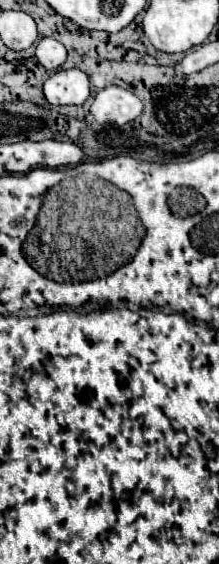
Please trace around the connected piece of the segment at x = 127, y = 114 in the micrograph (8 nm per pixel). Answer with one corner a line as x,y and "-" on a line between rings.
105,87
99,91
91,105
91,115
97,123
113,123
113,125
125,125
133,119
137,119
143,111
141,101
127,89
121,87

